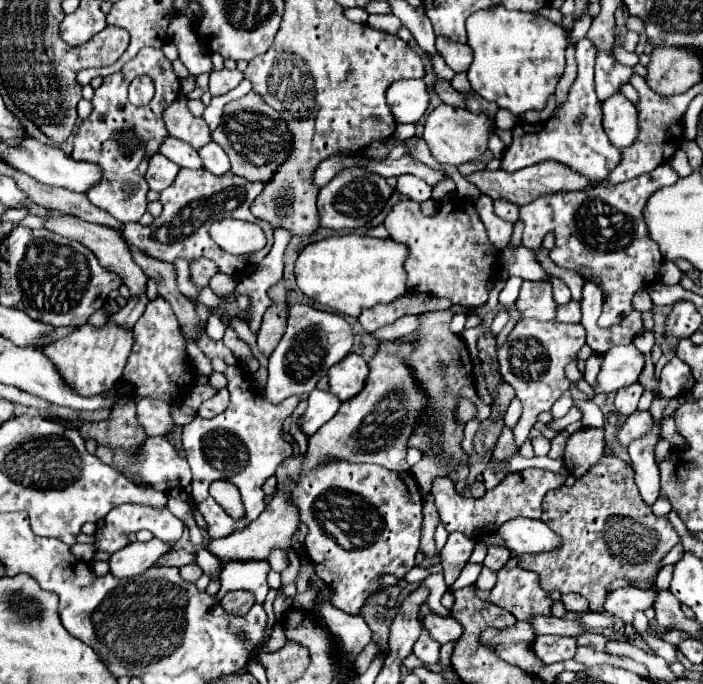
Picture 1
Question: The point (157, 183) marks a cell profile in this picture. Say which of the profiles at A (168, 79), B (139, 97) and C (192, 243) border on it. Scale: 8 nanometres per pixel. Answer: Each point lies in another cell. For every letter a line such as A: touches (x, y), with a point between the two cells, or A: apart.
A: touches (147, 169)
B: apart
C: touches (173, 181)

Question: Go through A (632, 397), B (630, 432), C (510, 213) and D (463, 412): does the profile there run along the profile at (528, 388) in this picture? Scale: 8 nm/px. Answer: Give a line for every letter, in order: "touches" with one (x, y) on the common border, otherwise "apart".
A: apart
B: apart
C: apart
D: apart

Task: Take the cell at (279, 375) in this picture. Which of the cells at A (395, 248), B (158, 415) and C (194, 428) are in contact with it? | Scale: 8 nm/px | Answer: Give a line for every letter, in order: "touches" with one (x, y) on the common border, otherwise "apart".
A: touches (338, 313)
B: apart
C: touches (281, 403)

